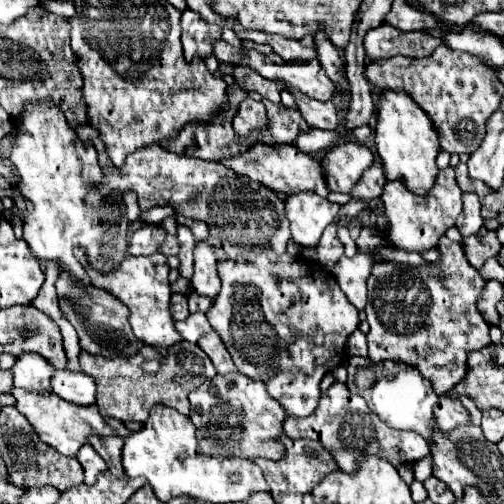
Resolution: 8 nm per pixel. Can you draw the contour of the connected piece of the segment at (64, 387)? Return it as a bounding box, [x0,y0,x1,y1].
[51,372,95,404]

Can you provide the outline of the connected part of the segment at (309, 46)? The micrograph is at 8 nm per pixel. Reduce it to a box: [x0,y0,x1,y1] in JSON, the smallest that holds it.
[265,34,315,60]

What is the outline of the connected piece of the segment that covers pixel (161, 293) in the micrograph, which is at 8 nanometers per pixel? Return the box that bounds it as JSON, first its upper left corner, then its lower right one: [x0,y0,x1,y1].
[73,248,183,356]

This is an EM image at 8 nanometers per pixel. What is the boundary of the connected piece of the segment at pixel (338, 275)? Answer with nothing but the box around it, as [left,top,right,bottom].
[333,252,381,311]

